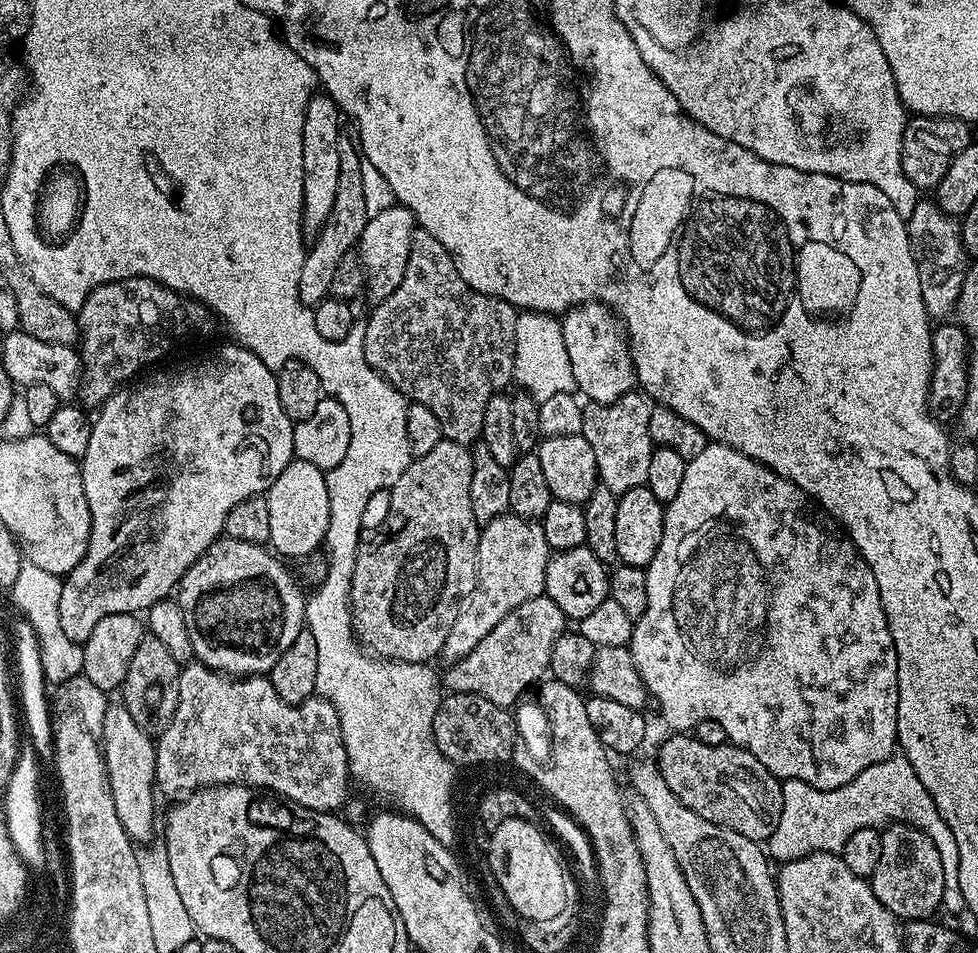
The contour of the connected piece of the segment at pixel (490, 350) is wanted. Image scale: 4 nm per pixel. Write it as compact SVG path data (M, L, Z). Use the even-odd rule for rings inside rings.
M417 227L416 233L412 235L412 241L410 242L410 258L406 262L406 274L402 278L402 286L398 286L398 290L394 290L394 294L390 294L390 298L386 298L371 310L373 311L372 317L366 320L364 324L364 353L368 365L379 376L383 376L388 383L393 384L403 396L408 397L411 403L430 406L434 418L438 418L444 439L465 446L477 443L482 434L482 418L486 410L486 402L490 402L492 396L503 393L507 389L504 388L507 384L511 385L513 383L514 322L518 315L518 309L510 302L499 300L496 296L487 296L481 292L475 292L462 278L462 274L458 274L458 270L454 266L454 258L450 258L446 246L442 246L442 242L438 242L438 238L434 238L434 234L430 234L424 228Z

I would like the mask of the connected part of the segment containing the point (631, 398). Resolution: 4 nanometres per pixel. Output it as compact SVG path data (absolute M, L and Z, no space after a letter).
M631 390L624 396L618 397L612 404L589 403L584 408L580 435L584 436L586 442L590 442L590 447L594 449L594 462L599 483L604 484L606 489L612 491L617 497L626 494L626 490L643 488L646 485L646 473L654 447L649 430L652 410L653 405L648 397L636 390Z

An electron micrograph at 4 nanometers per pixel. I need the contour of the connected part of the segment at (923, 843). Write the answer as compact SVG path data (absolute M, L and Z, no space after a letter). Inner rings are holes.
M893 822L880 832L882 838L882 854L878 858L878 866L874 866L874 874L870 878L870 883L878 902L886 906L901 921L905 920L930 920L937 915L936 911L941 911L944 903L944 875L942 874L942 858L938 858L938 846L909 824Z

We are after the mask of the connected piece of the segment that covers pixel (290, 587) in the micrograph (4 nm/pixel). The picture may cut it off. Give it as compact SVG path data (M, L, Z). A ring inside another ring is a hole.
M221 538L216 543L210 545L196 559L194 566L190 566L190 570L186 570L186 574L181 578L178 585L178 599L180 601L182 615L186 618L186 630L190 630L192 655L199 663L204 664L208 668L213 668L216 672L222 672L226 676L239 676L243 678L245 676L264 676L271 673L274 662L278 662L278 658L282 658L283 652L290 650L290 642L294 642L294 638L298 638L298 634L305 631L306 628L304 623L306 592L303 592L292 581L292 576L288 573L288 568L283 563L287 564L279 555L273 554L263 544L251 544L250 542L242 542L241 540Z

